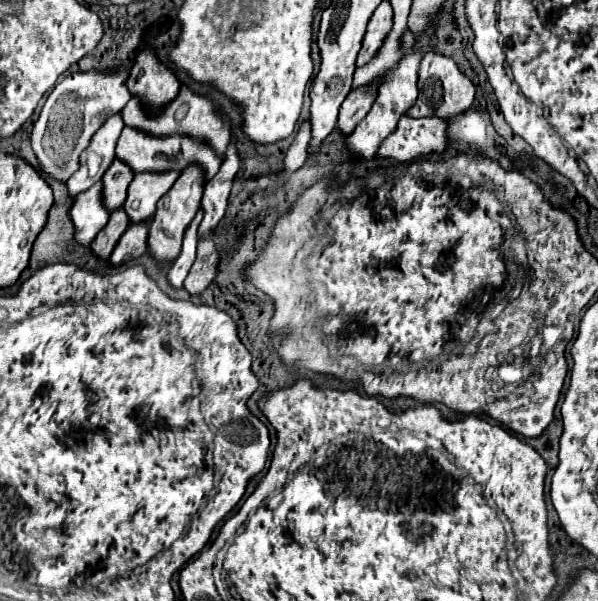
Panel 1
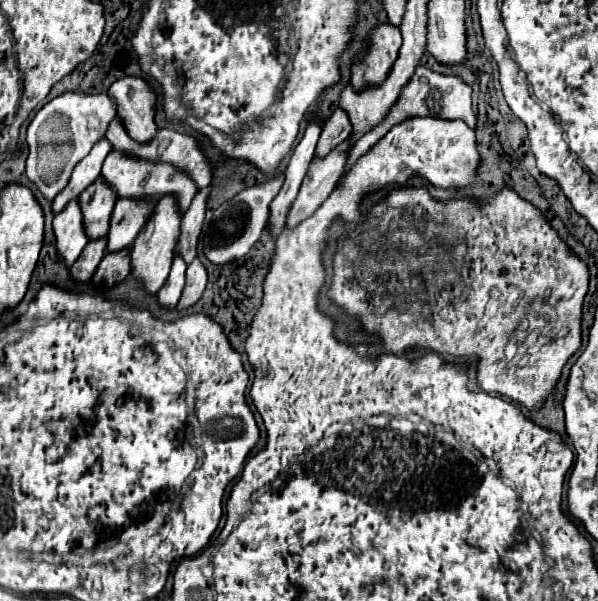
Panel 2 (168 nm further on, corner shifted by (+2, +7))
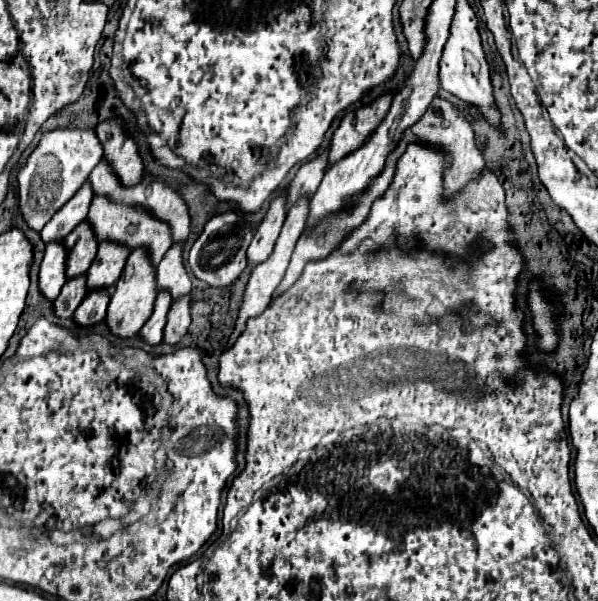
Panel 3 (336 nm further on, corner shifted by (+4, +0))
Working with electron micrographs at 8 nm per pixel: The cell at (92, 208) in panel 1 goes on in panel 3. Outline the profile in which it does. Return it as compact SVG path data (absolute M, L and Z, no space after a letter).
M50 243L46 245L44 259L40 263L38 273L38 291L48 301L54 301L66 283L64 277L64 265L66 265L66 251L62 243Z

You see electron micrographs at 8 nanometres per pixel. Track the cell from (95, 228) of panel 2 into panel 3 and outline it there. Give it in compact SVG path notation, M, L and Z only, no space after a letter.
M88 221L80 223L66 239L64 247L68 249L68 265L66 265L66 279L80 277L88 271L90 263L96 257L96 237Z

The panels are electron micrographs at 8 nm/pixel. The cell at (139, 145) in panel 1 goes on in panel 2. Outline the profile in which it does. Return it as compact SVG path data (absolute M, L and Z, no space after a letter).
M118 150L110 152L108 158L104 160L102 176L118 192L120 198L122 196L160 198L168 192L174 192L178 196L178 204L180 204L182 212L188 210L192 198L198 192L198 186L194 186L194 180L186 178L186 174L182 174L182 170L174 170L174 166L166 166L166 162L164 164L160 164L160 162L142 162L142 158L130 158L130 156L120 154Z

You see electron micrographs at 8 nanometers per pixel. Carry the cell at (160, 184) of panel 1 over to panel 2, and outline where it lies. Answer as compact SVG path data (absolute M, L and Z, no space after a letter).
M120 198L110 218L108 232L108 252L116 252L132 246L138 232L150 218L152 210L146 210L142 202L130 202L130 198Z

